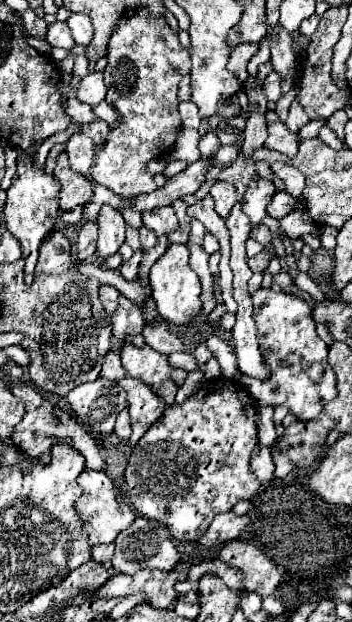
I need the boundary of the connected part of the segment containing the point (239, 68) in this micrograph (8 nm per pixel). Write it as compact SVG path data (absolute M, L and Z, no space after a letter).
M241 44L241 46L237 46L237 48L233 50L227 68L229 68L241 82L247 80L247 76L249 76L249 74L247 74L247 64L249 64L251 56L257 54L257 50L259 50L259 44Z

